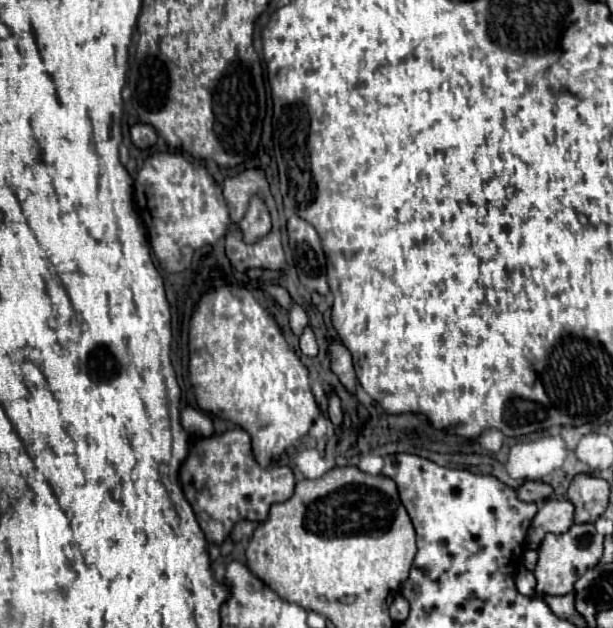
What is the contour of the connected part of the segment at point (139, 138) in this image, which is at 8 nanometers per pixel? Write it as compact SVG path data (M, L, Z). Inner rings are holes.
M137 123L131 127L131 139L137 147L151 147L157 139L157 133L151 125L145 125L145 123Z

